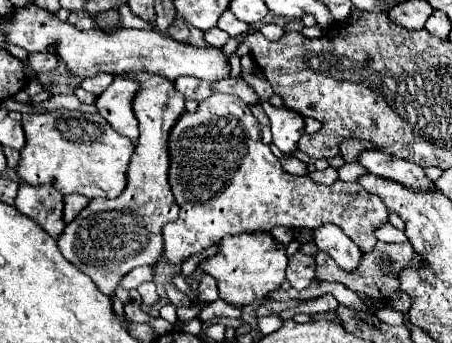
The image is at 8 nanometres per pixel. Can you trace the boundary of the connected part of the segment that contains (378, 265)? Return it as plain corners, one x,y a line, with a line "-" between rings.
377,242
373,250
369,250
369,254
361,256
361,266
357,266
357,270
347,272
341,270
333,258
329,258
329,254
325,252
317,252
315,254
317,260
317,280
319,282
341,282
345,284
349,290
353,290
355,294
363,294
367,298
373,298
377,302
387,302
387,298
391,298
393,294
397,294
401,290
397,278
401,274
401,270
405,268
419,268
423,264
423,258
413,250
413,246
409,242
403,244
387,244
387,242

